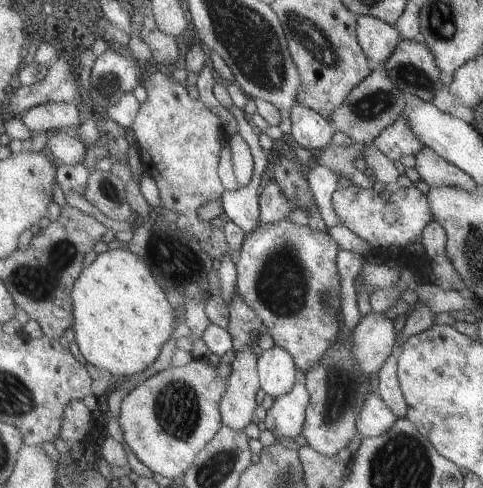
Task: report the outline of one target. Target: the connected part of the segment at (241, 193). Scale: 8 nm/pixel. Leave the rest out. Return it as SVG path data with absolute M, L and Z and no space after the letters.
M235 104L229 108L229 112L233 114L235 122L237 122L237 134L241 134L245 138L245 142L251 148L253 154L253 176L251 176L251 184L245 188L239 188L237 192L225 192L225 196L221 198L221 206L227 214L227 218L237 224L245 234L253 234L259 224L261 224L261 196L259 196L259 186L263 182L263 172L267 162L273 158L271 154L267 154L261 146L259 146L259 134L255 134L255 128L251 128L245 118L243 118L243 110L239 110Z

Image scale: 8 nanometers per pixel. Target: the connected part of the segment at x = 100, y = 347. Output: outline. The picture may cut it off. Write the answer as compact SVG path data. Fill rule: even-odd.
M107 250L99 254L97 260L83 270L83 276L77 280L73 298L75 298L75 342L79 344L81 354L89 364L101 370L109 370L115 378L127 380L135 374L145 372L151 368L153 362L163 352L163 346L171 340L173 330L181 320L175 316L175 306L171 304L169 292L163 288L159 276L151 270L151 264L143 260L143 256L135 254L133 250Z

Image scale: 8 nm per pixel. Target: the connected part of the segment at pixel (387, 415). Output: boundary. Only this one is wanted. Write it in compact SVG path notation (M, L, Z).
M375 392L367 398L365 408L361 410L361 416L357 420L359 434L363 434L363 438L377 438L389 432L399 420L401 418L395 414L395 410L391 410L387 400L379 392Z

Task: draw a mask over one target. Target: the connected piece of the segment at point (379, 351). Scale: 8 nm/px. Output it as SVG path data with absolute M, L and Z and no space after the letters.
M371 312L359 320L357 328L353 330L353 352L359 360L359 372L365 374L379 374L387 360L397 354L397 328L393 318L385 314Z

